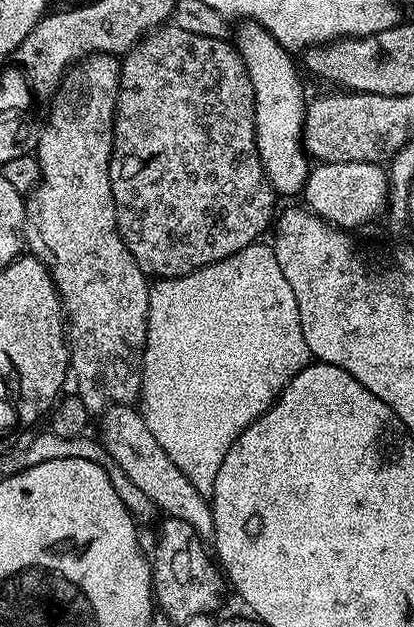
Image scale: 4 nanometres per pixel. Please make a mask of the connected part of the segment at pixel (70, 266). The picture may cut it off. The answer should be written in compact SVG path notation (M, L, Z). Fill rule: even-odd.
M88 55L79 63L74 63L63 76L63 82L52 100L53 108L49 111L49 120L45 128L40 128L35 139L35 156L37 163L41 166L42 187L34 189L25 199L25 229L23 232L23 243L28 254L34 255L36 259L49 271L57 292L61 294L61 306L67 324L67 338L69 340L69 366L71 368L71 379L77 382L75 394L83 401L83 405L91 413L101 413L110 405L133 405L141 397L141 362L145 352L145 338L147 337L147 309L149 308L150 280L147 278L141 266L135 261L132 253L125 248L117 228L117 214L111 193L111 181L109 180L109 162L113 156L113 118L117 108L117 90L121 87L121 64L116 55Z

